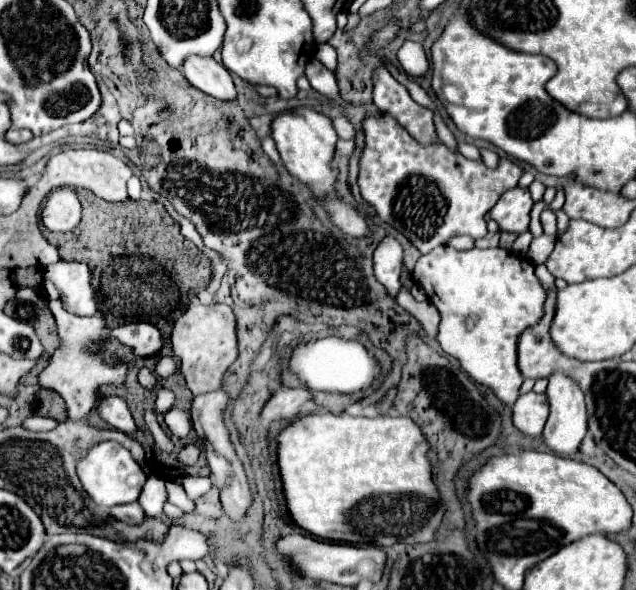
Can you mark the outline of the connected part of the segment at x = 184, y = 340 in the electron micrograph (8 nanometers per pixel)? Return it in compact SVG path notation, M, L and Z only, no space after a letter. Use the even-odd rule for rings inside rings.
M191 304L173 324L171 334L173 352L181 362L181 372L187 380L187 388L193 396L213 392L221 388L223 374L237 360L237 318L233 310L225 304L203 306Z

